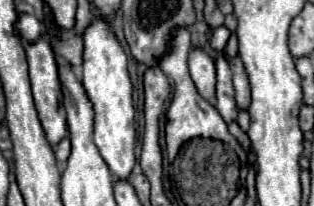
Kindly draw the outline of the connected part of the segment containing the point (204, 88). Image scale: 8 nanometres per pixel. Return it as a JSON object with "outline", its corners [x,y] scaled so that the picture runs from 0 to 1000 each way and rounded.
{"outline":[[[608,238],[602,257],[602,345],[615,403],[646,461],[646,481],[678,490],[685,471],[685,296],[646,238]]]}

